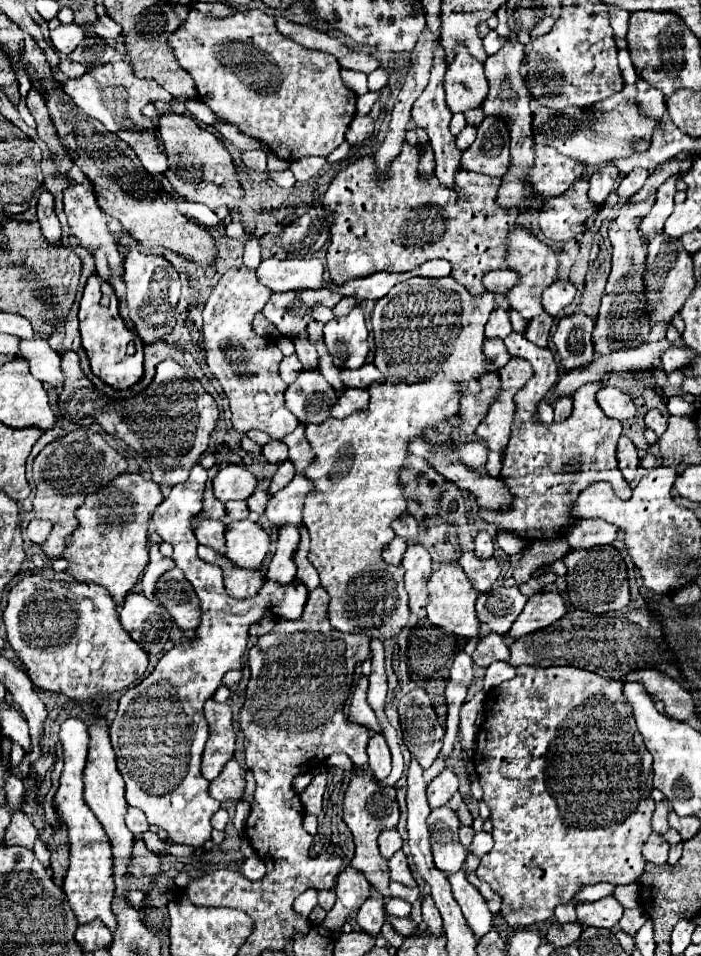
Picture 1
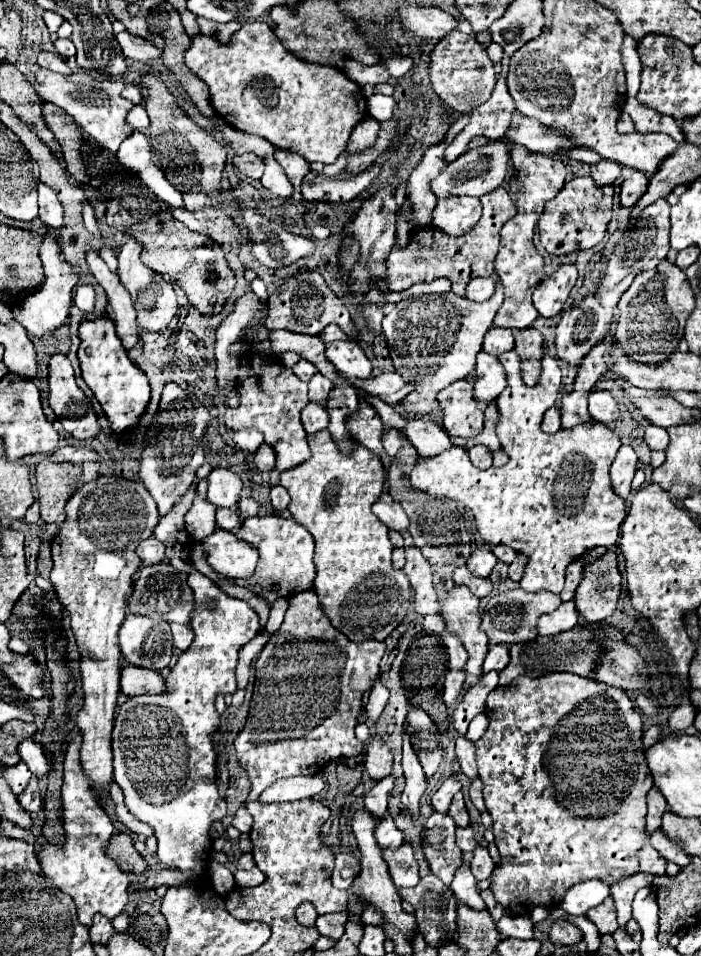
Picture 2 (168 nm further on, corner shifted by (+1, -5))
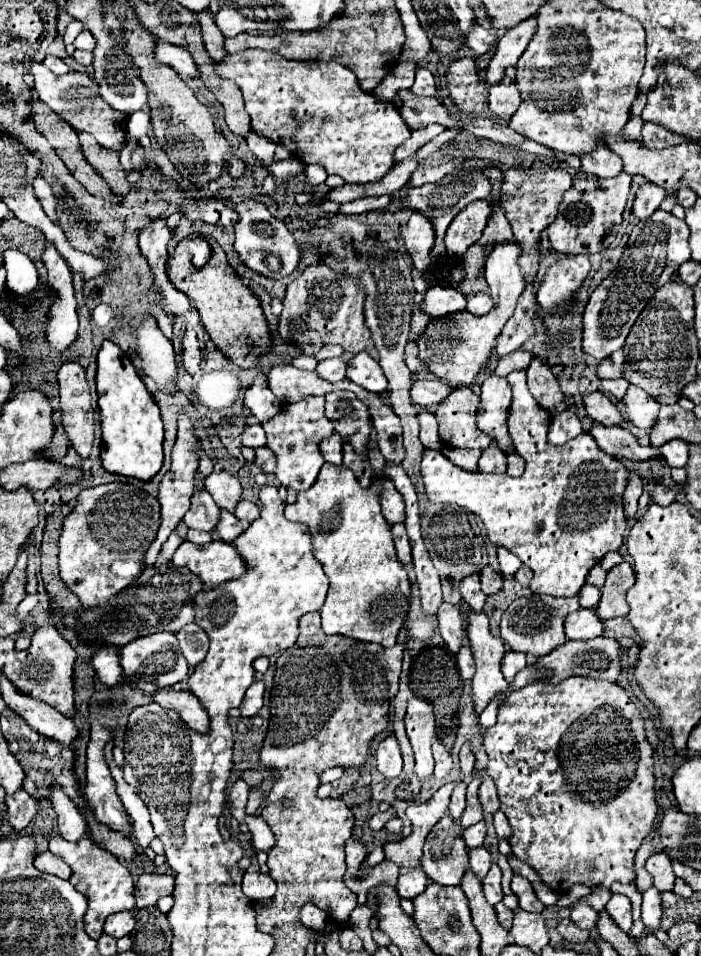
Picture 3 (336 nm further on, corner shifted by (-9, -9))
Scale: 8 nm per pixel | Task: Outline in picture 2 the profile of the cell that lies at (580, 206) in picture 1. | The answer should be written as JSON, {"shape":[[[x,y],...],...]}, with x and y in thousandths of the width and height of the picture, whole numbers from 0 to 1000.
{"shape":[[[825,184],[807,190],[796,205],[779,211],[776,224],[767,230],[767,243],[773,259],[782,266],[813,266],[819,262],[847,259],[864,245],[864,236],[873,226],[873,199],[870,192],[853,195],[842,184]]]}

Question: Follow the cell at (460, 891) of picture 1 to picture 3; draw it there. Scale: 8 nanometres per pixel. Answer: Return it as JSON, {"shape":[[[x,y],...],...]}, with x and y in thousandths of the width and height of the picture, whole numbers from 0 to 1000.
{"shape":[[[685,887],[685,889],[670,889],[670,910],[679,914],[682,921],[688,921],[696,910],[699,910],[699,893],[693,887]]]}

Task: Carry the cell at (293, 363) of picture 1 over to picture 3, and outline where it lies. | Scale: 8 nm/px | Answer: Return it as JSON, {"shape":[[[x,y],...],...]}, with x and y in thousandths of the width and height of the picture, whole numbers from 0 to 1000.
{"shape":[[[471,374],[471,377],[459,377],[454,379],[454,385],[451,385],[451,391],[471,400],[471,402],[479,402],[485,397],[491,397],[494,393],[494,379],[488,374]]]}

